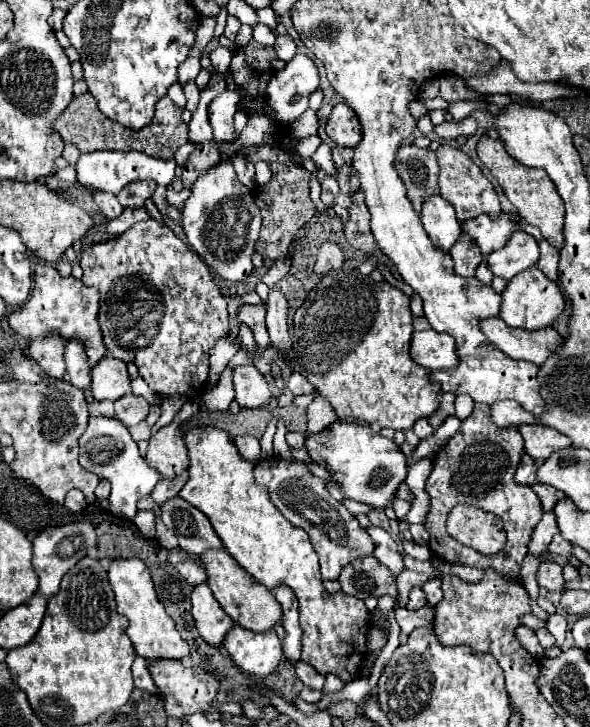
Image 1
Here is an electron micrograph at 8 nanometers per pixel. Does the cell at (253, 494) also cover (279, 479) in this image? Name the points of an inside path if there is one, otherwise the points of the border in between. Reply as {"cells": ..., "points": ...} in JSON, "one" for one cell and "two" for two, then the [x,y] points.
{"cells":"two","points":[[255,463],[253,469],[255,481],[267,489],[274,506],[282,512],[284,518],[294,526],[302,528],[302,530]]}

